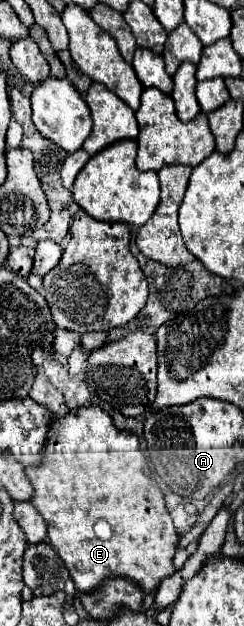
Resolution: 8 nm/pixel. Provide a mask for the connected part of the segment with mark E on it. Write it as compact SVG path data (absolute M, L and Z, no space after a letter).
M100 407L72 409L66 417L56 419L50 427L42 463L38 467L28 467L26 475L34 487L32 505L48 527L48 543L66 563L80 593L92 593L102 581L116 577L126 577L138 583L144 593L150 593L158 589L162 579L176 573L172 559L178 545L178 533L164 505L164 493L152 479L138 437L118 431L110 415Z

